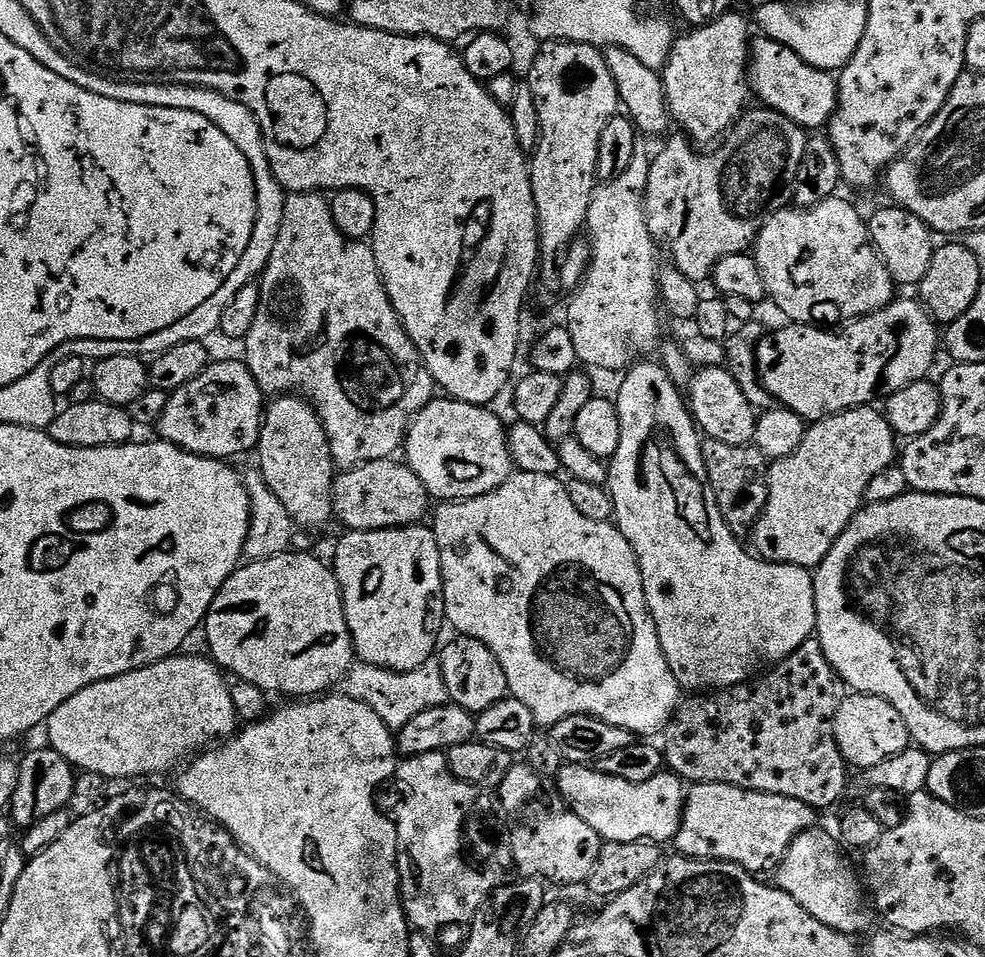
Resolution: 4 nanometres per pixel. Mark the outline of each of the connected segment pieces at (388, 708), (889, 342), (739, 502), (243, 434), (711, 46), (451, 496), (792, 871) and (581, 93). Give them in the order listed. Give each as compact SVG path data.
M433 658L426 661L418 670L409 672L395 672L386 670L382 666L370 666L359 662L353 663L351 670L344 675L344 679L338 685L343 695L354 698L354 702L362 702L386 722L386 726L394 734L399 734L402 726L410 722L422 710L437 708L449 703L446 682L442 678L439 659Z
M893 299L882 310L851 321L837 331L841 331L837 336L832 333L835 331L810 324L792 324L777 332L769 331L756 351L756 369L760 372L764 388L770 390L777 405L789 408L806 422L815 422L826 416L837 416L839 412L848 412L852 408L871 405L876 402L872 400L879 396L887 398L898 390L925 379L936 360L936 351L941 351L942 336L936 321L929 316L928 309L919 299L900 299Z
M705 439L700 449L706 462L708 485L714 490L726 526L730 526L735 536L747 537L766 506L770 461L755 446L726 446L726 442Z
M212 362L194 382L186 382L186 386L169 395L166 410L162 410L158 436L187 452L228 462L233 459L231 456L251 453L255 449L264 424L265 407L266 394L258 386L254 374L250 374L247 364Z
M739 11L725 12L715 20L693 27L684 37L677 39L672 45L672 53L668 63L662 69L664 82L664 98L668 104L669 117L674 121L681 133L692 141L693 145L715 145L727 133L728 129L744 115L748 96L750 100L750 81L748 79L748 62L750 59L750 35L748 24L740 17Z
M433 398L408 425L402 456L408 467L414 470L414 474L418 474L422 486L426 486L429 497L440 502L478 498L490 494L490 490L498 490L498 486L502 486L502 482L506 482L512 477L514 465L508 449L506 424L503 424L491 412L492 410L488 406L461 400Z
M810 827L796 836L777 865L775 883L823 925L830 926L839 933L859 936L872 924L872 912L863 885L842 856L843 851L837 837L820 827Z
M548 42L536 56L526 76L526 83L532 87L534 102L540 119L540 145L530 156L532 173L532 193L536 207L536 226L540 229L539 267L555 273L563 261L572 241L581 235L588 223L590 198L597 186L596 167L598 166L598 138L606 130L606 122L617 115L621 107L620 95L614 78L610 78L610 68L606 66L603 51L593 44L570 44Z

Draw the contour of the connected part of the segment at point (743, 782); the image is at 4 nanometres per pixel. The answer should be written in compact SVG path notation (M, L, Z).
M819 639L808 640L801 648L794 650L780 664L774 664L763 674L757 675L747 684L739 684L733 688L713 691L711 694L692 694L677 707L672 720L662 733L662 751L665 765L675 775L685 782L692 784L729 784L735 788L741 788L747 792L761 792L762 794L774 794L794 798L798 802L806 802L811 808L823 810L832 808L844 796L844 787L848 784L849 765L845 764L842 754L838 750L838 742L834 738L834 718L838 714L838 706L842 706L846 695L846 685L843 678L835 672L822 650Z

